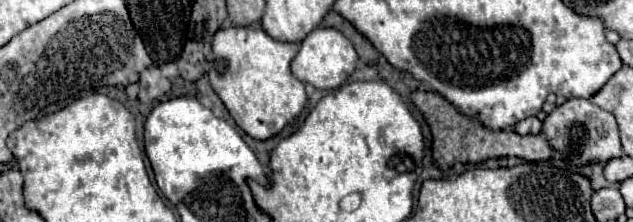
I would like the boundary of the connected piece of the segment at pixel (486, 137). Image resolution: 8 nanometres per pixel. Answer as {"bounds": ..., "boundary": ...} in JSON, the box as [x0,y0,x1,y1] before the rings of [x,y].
{"bounds":[411,90,555,170],"boundary":[[[417,90],[411,94],[413,104],[423,112],[427,124],[431,126],[433,132],[433,156],[435,162],[441,170],[447,170],[451,162],[485,162],[489,158],[501,158],[501,156],[517,156],[525,162],[539,162],[539,160],[549,160],[555,150],[547,142],[543,134],[537,136],[519,136],[517,132],[505,132],[505,130],[491,130],[483,126],[479,120],[469,118],[461,114],[449,100],[445,100],[437,92],[427,92],[427,90]]]}

